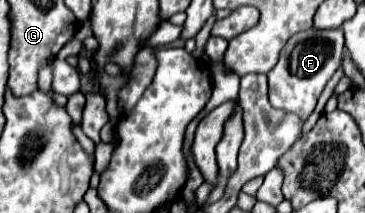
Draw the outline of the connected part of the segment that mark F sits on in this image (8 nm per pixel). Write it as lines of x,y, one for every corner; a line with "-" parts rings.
312,27
308,31
302,31
290,37
288,43
282,47
280,61
272,71
268,71
270,105
286,113
294,113
296,117
306,121
316,109
316,103
324,85
342,63
342,53
344,53
344,35
340,33
340,29

